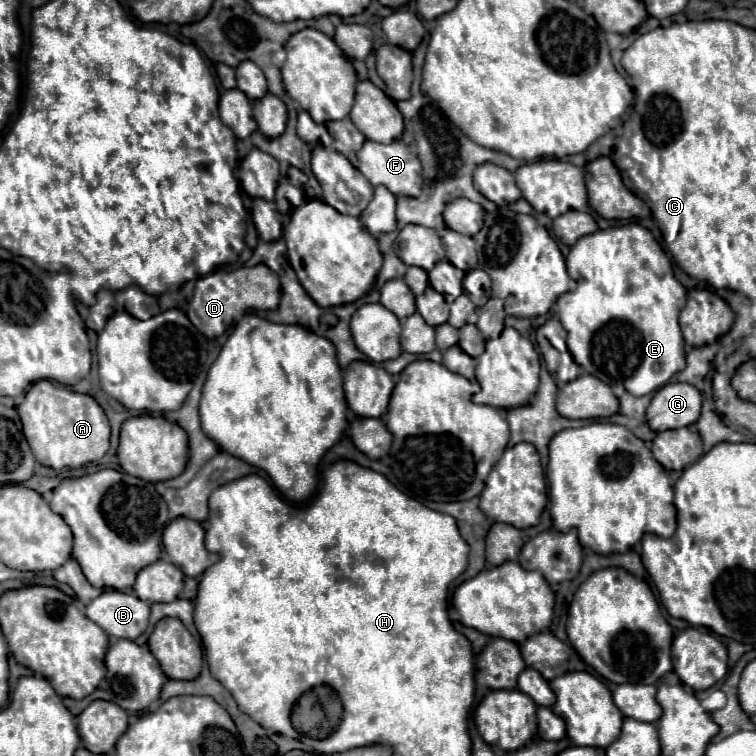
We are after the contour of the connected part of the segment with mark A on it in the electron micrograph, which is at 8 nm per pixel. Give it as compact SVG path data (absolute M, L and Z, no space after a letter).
M37 381L25 393L25 401L17 411L23 423L23 435L29 441L35 459L55 471L63 467L83 467L85 463L101 459L109 449L109 421L97 401L89 395L55 387L51 381Z

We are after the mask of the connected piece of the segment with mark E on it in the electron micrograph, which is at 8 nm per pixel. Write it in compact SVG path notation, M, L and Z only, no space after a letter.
M627 223L581 237L567 255L567 271L577 287L557 299L552 313L567 331L567 347L575 363L589 375L609 385L621 381L633 395L649 395L663 387L675 373L685 369L685 341L679 329L679 313L687 301L687 291L677 281L669 257L649 229L637 223Z

